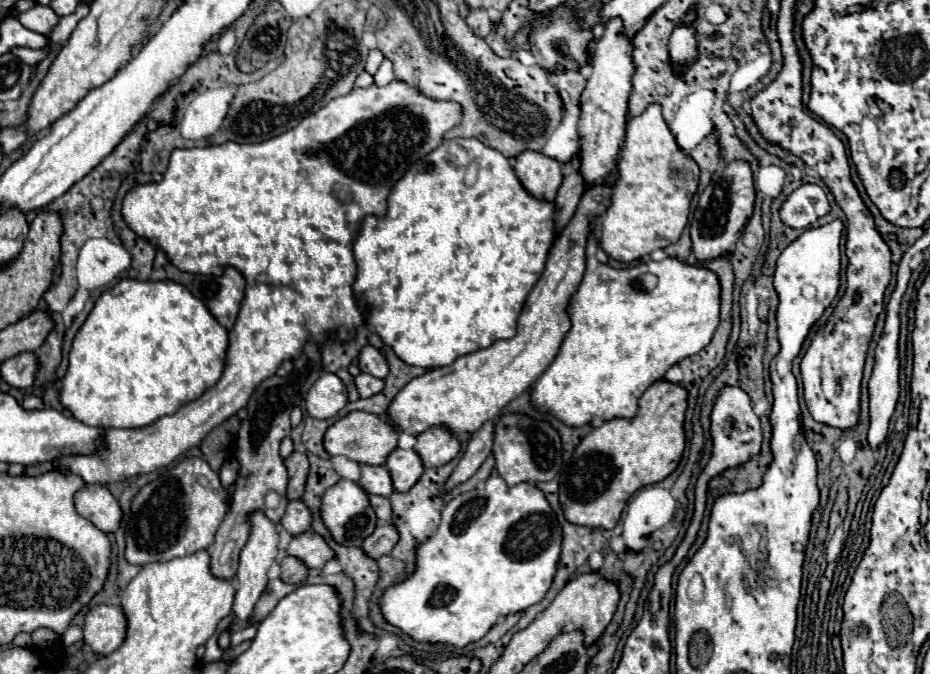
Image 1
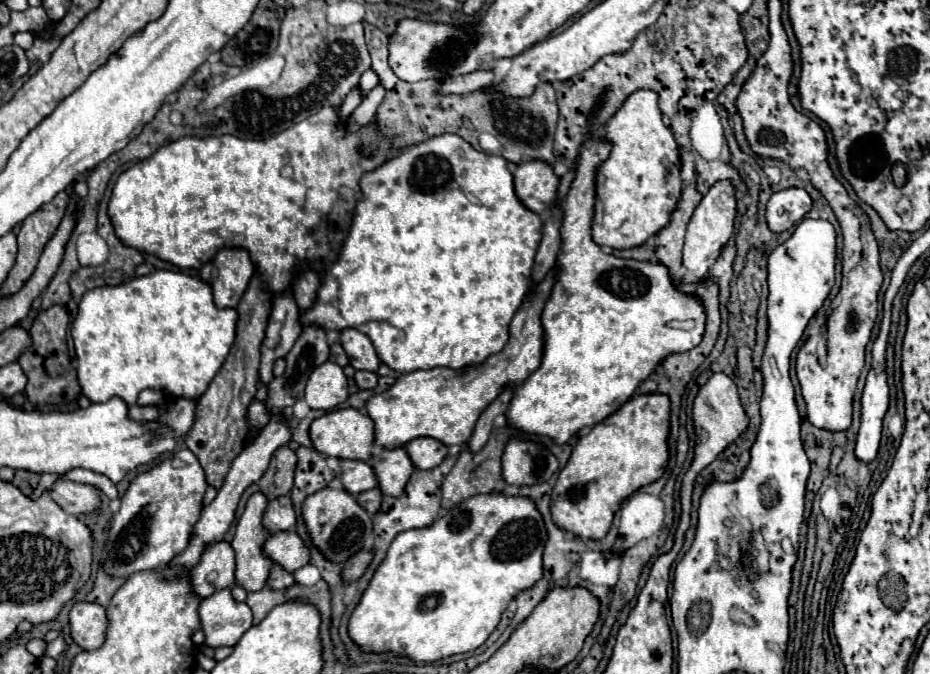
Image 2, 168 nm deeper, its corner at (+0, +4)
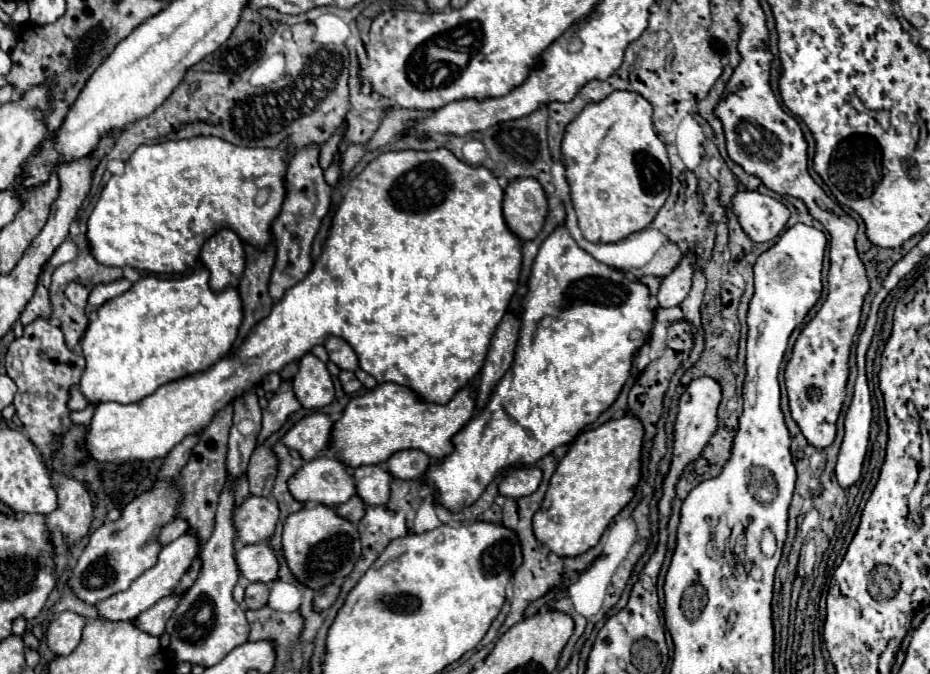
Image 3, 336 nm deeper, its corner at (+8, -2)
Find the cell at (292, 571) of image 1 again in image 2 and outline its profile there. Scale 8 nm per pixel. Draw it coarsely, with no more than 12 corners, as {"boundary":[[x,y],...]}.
{"boundary":[[274,564],[268,576],[270,588],[290,588],[292,572]]}

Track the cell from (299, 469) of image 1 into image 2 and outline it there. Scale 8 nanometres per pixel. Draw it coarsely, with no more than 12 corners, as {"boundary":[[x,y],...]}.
{"boundary":[[280,446],[252,486],[268,500],[290,494],[296,452]]}

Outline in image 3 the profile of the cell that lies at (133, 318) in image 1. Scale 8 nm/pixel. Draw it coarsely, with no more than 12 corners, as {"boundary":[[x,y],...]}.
{"boundary":[[140,278],[82,338],[90,402],[138,402],[232,348],[238,288]]}

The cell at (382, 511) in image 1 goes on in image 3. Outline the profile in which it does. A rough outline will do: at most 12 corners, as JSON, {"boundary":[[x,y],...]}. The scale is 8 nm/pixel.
{"boundary":[[358,496],[336,506],[338,516],[358,524],[364,516],[364,502]]}

